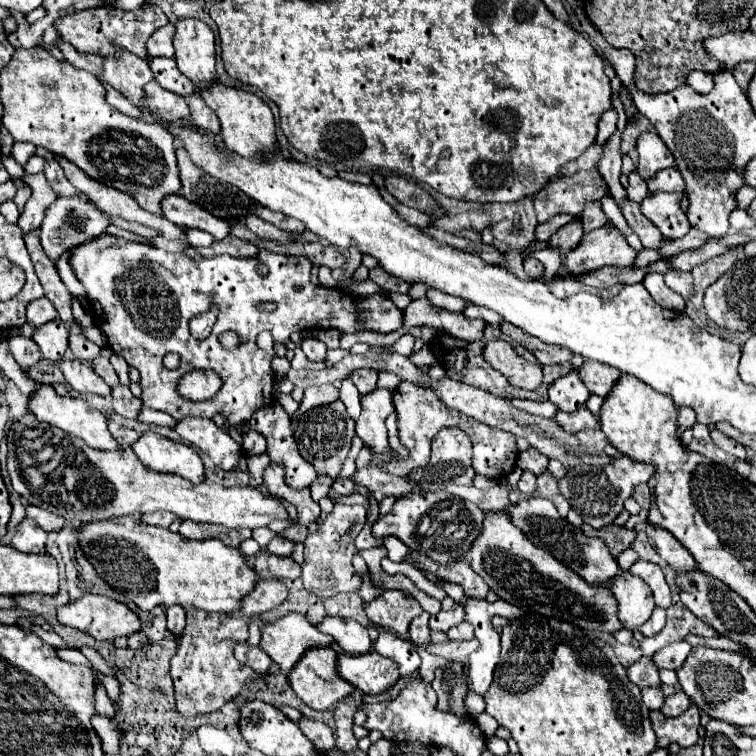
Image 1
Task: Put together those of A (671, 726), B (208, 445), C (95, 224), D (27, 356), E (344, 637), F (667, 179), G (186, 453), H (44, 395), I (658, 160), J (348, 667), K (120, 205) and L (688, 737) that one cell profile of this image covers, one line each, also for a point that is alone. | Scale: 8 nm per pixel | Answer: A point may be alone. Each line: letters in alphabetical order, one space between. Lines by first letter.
A L
B
C
D
E
F
G
H
I
J
K

